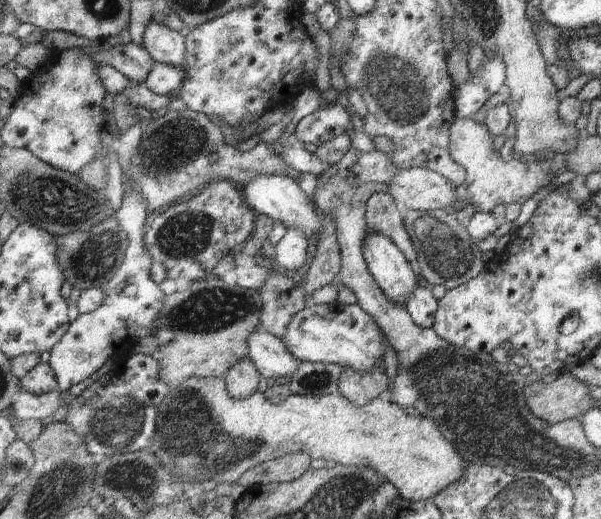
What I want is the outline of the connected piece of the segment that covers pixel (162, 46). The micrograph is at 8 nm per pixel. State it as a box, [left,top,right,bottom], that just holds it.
[144,18,187,66]

